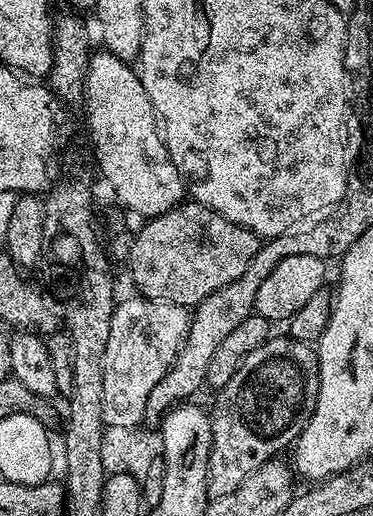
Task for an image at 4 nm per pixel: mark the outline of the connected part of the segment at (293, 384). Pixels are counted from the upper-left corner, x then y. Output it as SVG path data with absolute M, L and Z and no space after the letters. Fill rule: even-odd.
M288 334L270 335L263 341L235 370L235 378L227 382L216 393L217 405L211 408L213 422L213 441L211 442L211 454L209 455L209 487L210 497L231 494L235 486L239 486L259 466L274 459L281 451L288 449L300 436L301 431L307 426L311 414L315 410L315 402L319 394L319 366L317 354L312 343L304 340L294 340Z

